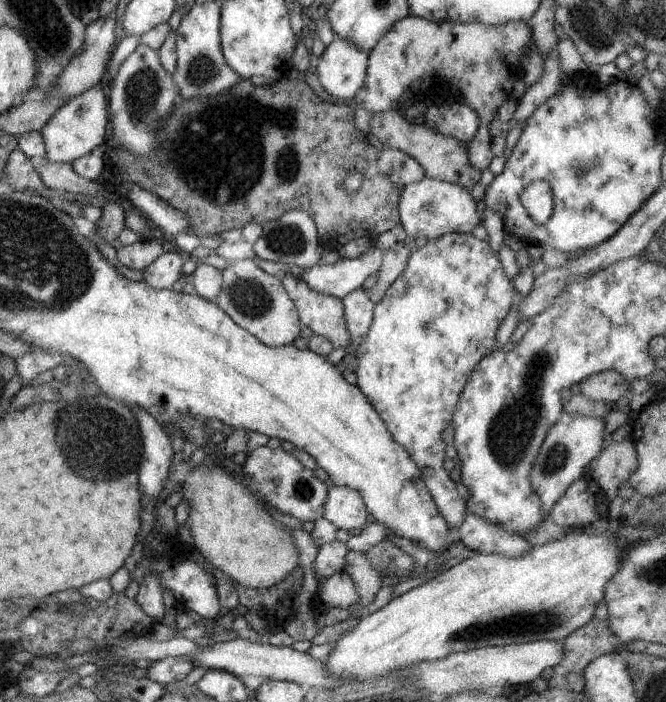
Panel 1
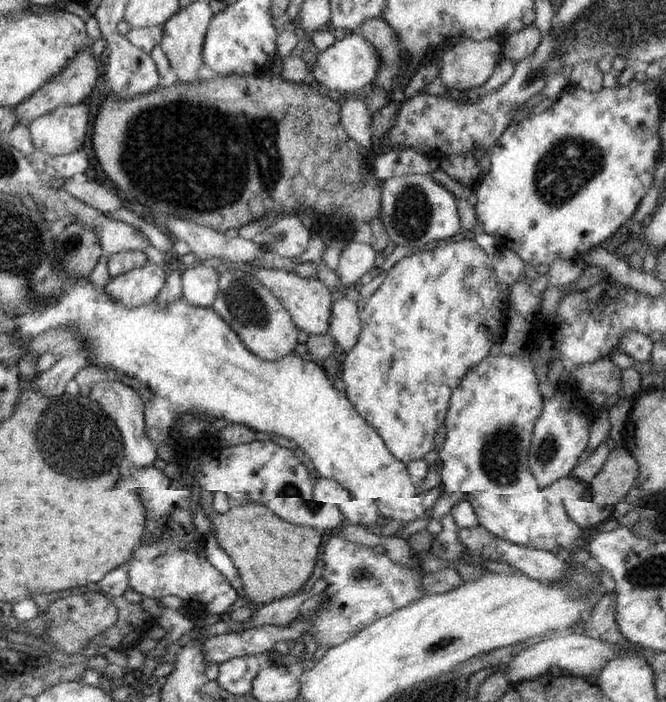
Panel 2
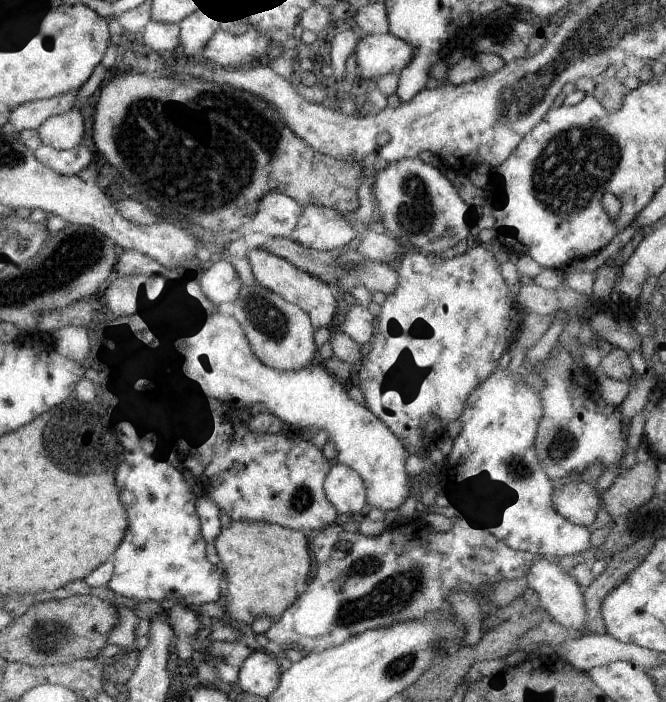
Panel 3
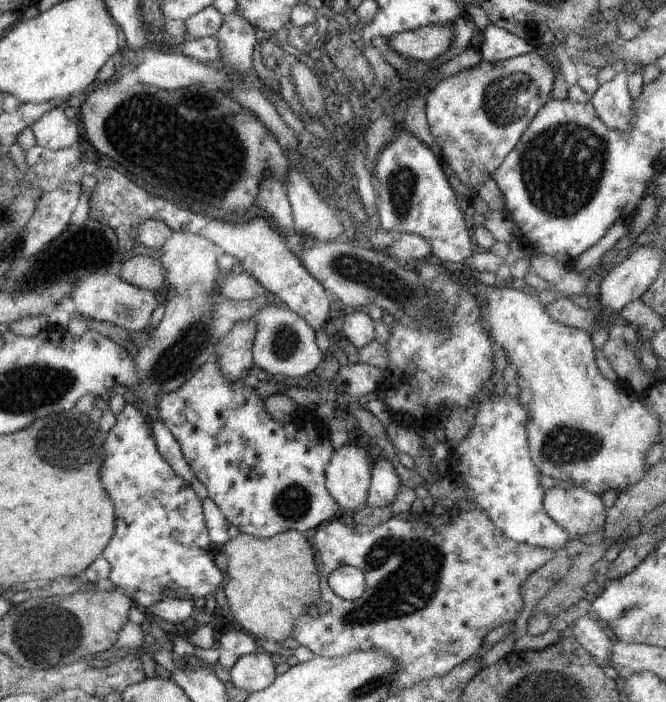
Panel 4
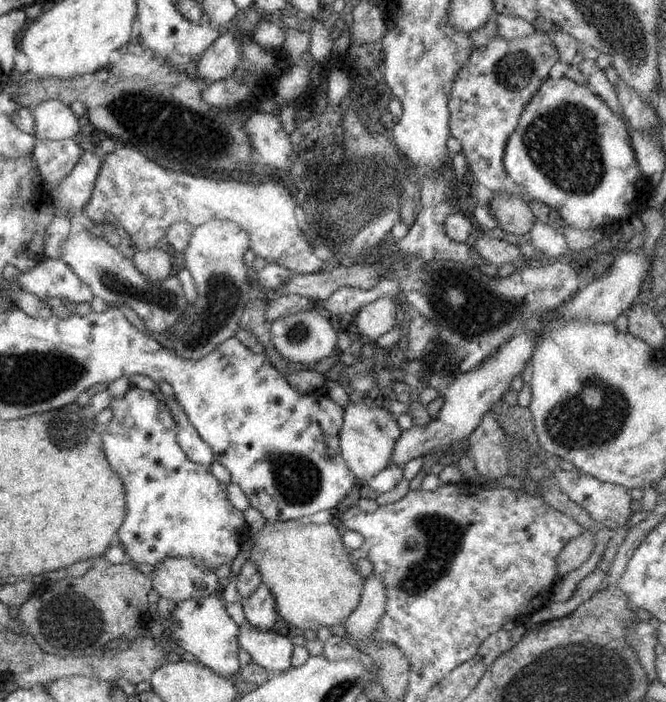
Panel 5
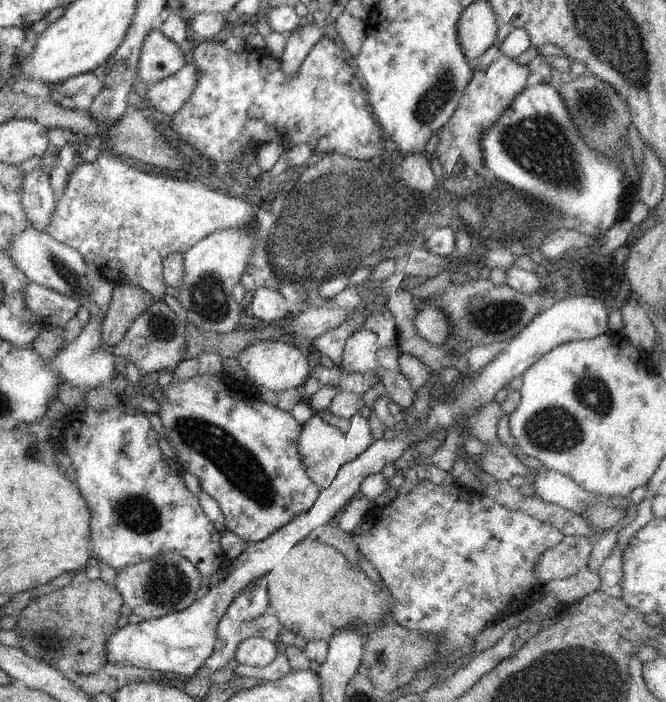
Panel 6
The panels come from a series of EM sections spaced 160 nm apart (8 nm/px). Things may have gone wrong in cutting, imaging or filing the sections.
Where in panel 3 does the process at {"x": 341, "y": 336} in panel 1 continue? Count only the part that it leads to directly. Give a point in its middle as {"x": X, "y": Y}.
{"x": 318, "y": 301}

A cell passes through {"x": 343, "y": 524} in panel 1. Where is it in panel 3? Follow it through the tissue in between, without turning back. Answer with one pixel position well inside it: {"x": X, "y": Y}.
{"x": 346, "y": 490}

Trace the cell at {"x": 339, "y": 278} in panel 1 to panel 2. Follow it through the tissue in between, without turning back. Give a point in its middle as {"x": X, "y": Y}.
{"x": 356, "y": 259}

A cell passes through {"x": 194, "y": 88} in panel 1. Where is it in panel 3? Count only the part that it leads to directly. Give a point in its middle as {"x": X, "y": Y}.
{"x": 194, "y": 31}

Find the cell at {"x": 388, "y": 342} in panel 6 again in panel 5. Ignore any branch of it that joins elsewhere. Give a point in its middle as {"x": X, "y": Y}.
{"x": 372, "y": 320}

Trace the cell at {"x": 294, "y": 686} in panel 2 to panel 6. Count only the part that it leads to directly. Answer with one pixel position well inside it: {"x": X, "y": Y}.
{"x": 256, "y": 651}

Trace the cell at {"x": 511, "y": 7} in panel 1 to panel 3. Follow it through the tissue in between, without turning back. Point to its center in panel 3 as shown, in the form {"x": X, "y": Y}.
{"x": 438, "y": 8}

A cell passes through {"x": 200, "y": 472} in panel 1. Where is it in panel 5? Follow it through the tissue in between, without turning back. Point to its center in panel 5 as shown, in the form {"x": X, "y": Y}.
{"x": 314, "y": 585}

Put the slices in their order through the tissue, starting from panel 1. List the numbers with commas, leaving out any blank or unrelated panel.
1, 2, 3, 4, 5, 6

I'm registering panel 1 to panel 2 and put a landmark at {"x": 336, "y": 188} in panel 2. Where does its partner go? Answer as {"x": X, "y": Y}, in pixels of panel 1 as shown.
{"x": 348, "y": 188}

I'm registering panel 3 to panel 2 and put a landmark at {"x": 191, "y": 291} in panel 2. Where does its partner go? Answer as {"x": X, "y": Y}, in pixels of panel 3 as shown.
{"x": 203, "y": 291}

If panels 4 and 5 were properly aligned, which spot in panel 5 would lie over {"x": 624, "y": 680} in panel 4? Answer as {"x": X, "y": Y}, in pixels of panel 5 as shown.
{"x": 648, "y": 657}

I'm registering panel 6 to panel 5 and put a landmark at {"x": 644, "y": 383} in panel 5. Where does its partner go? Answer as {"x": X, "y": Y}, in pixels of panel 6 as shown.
{"x": 632, "y": 394}

